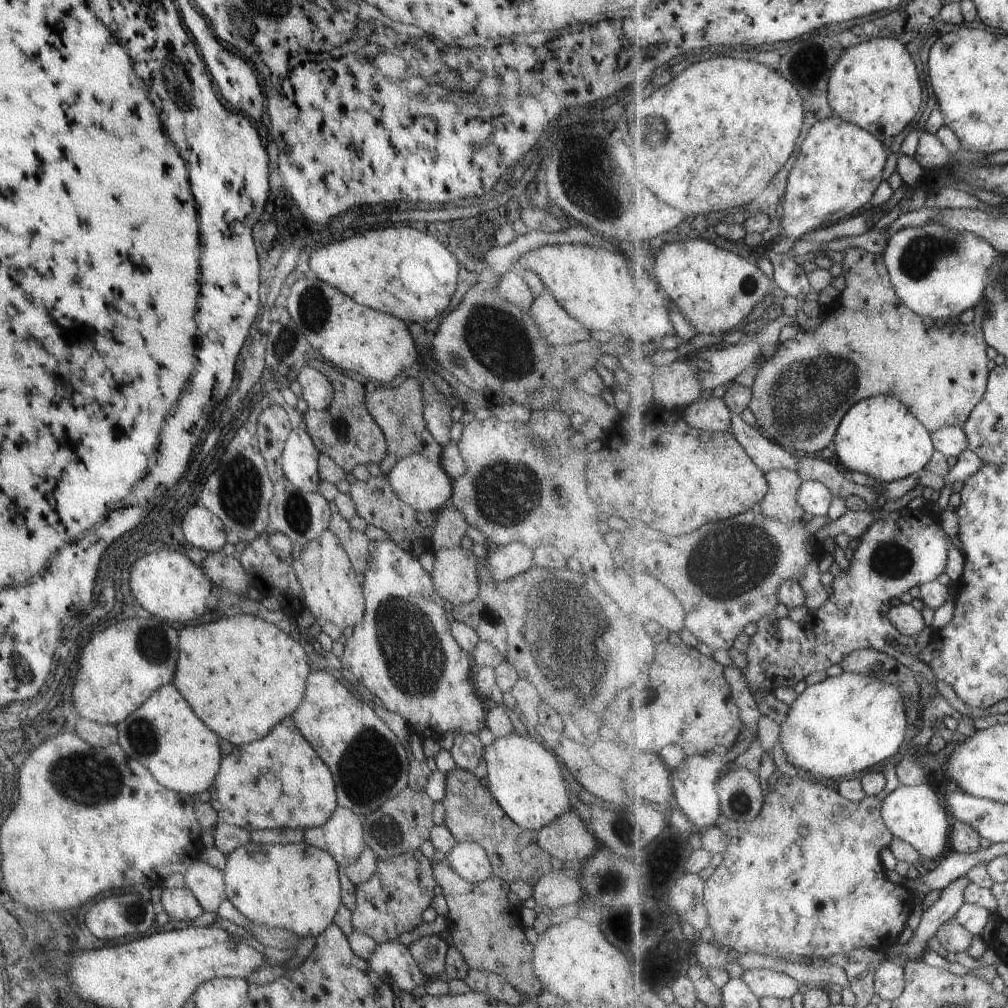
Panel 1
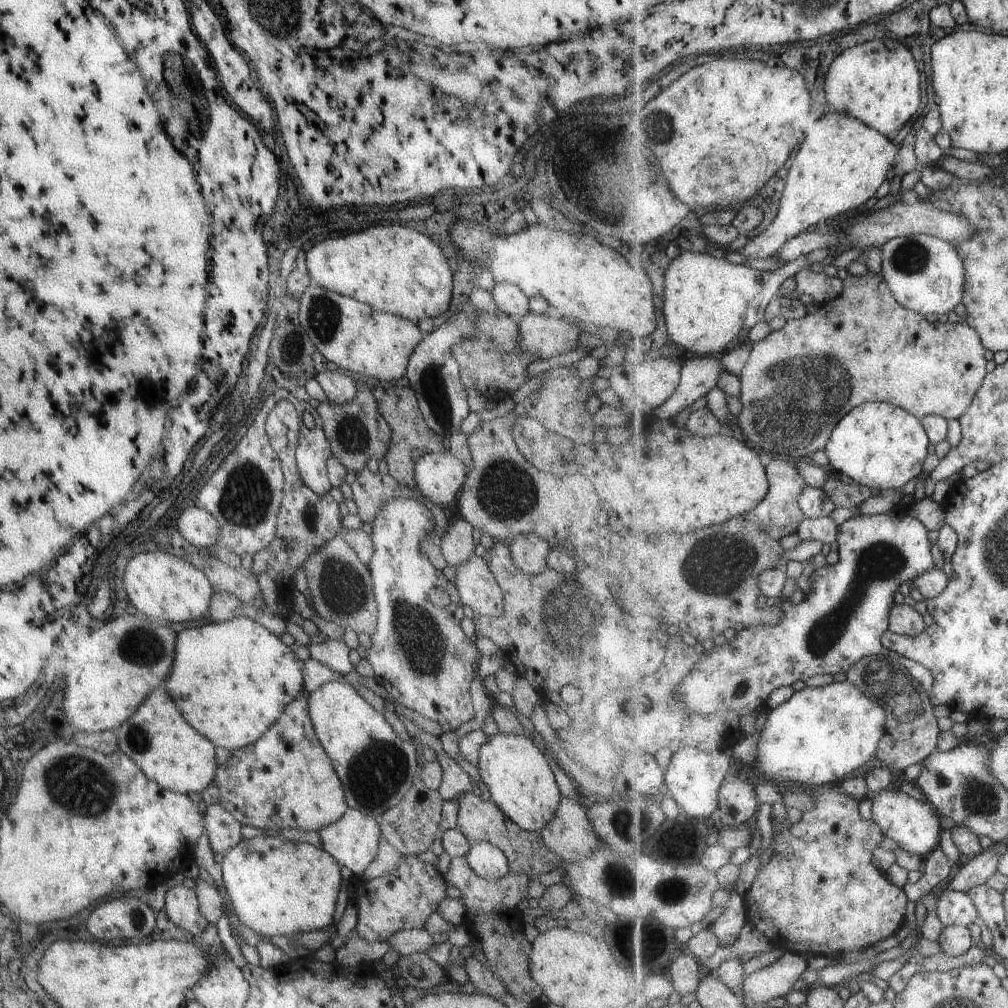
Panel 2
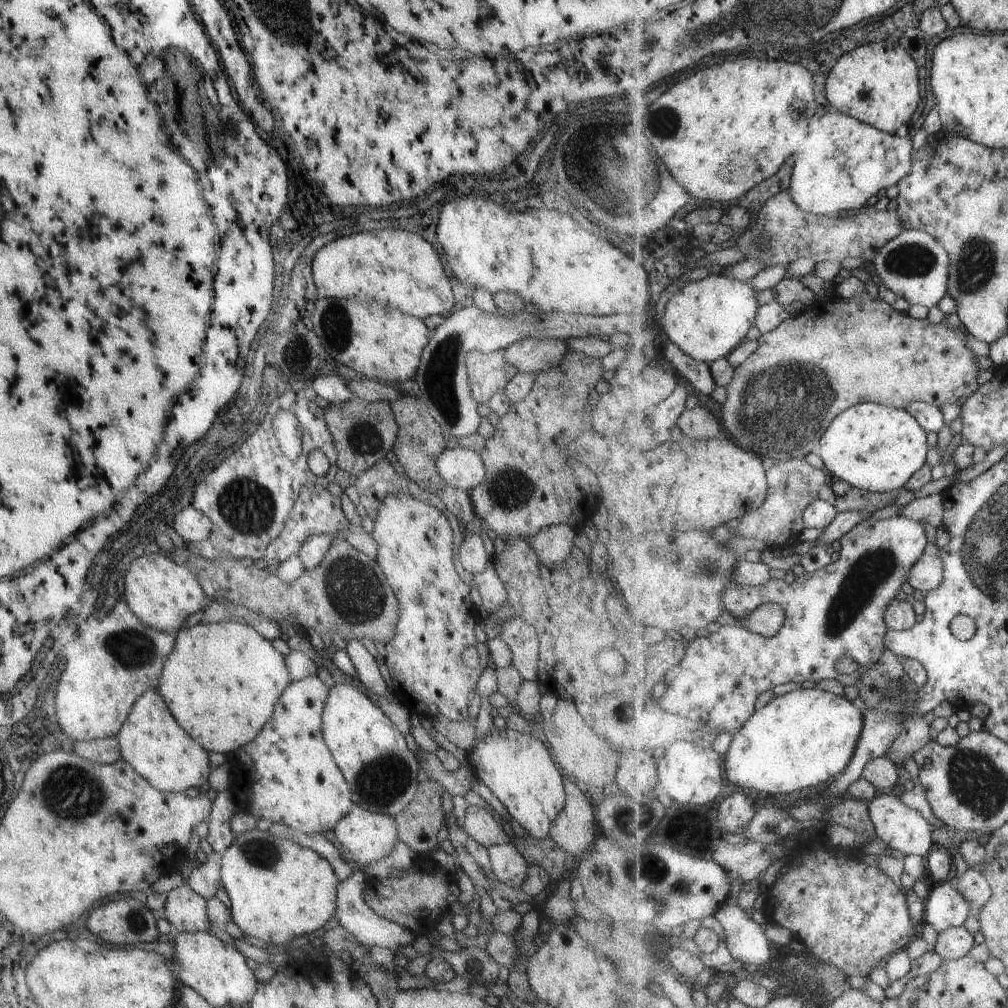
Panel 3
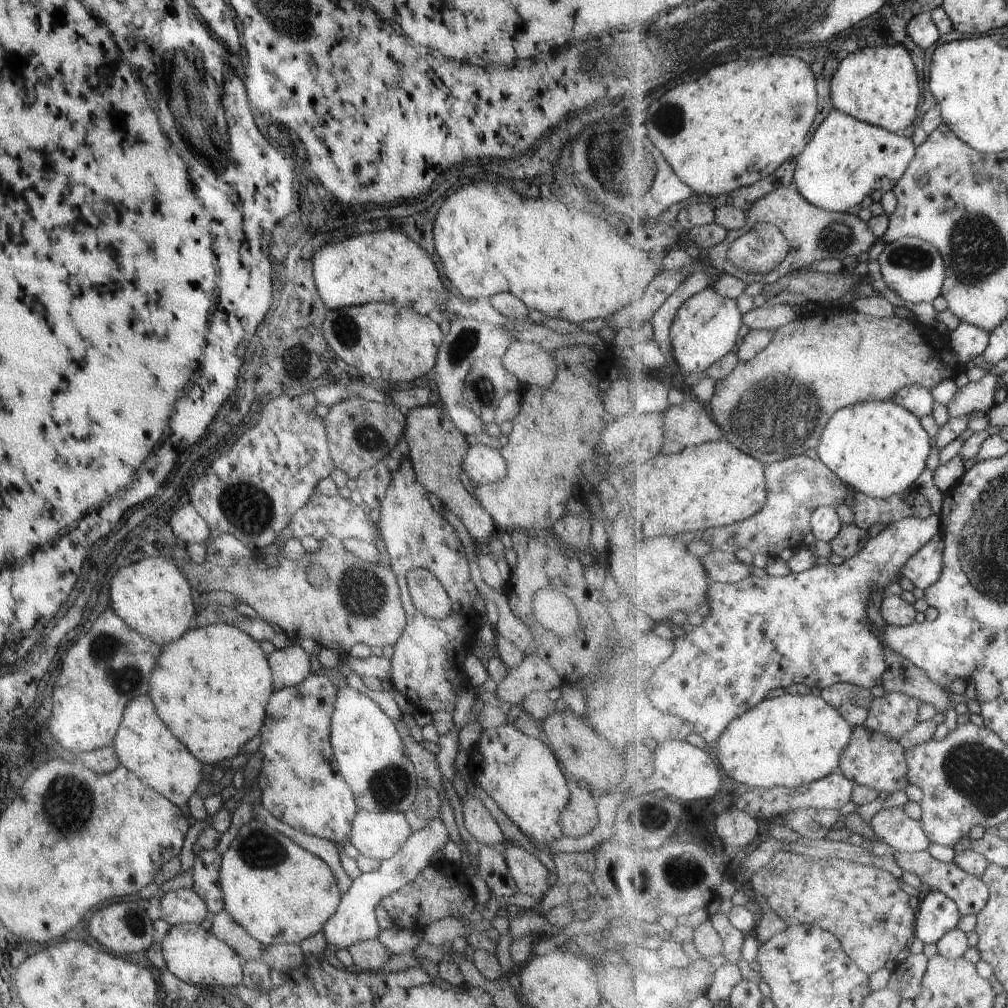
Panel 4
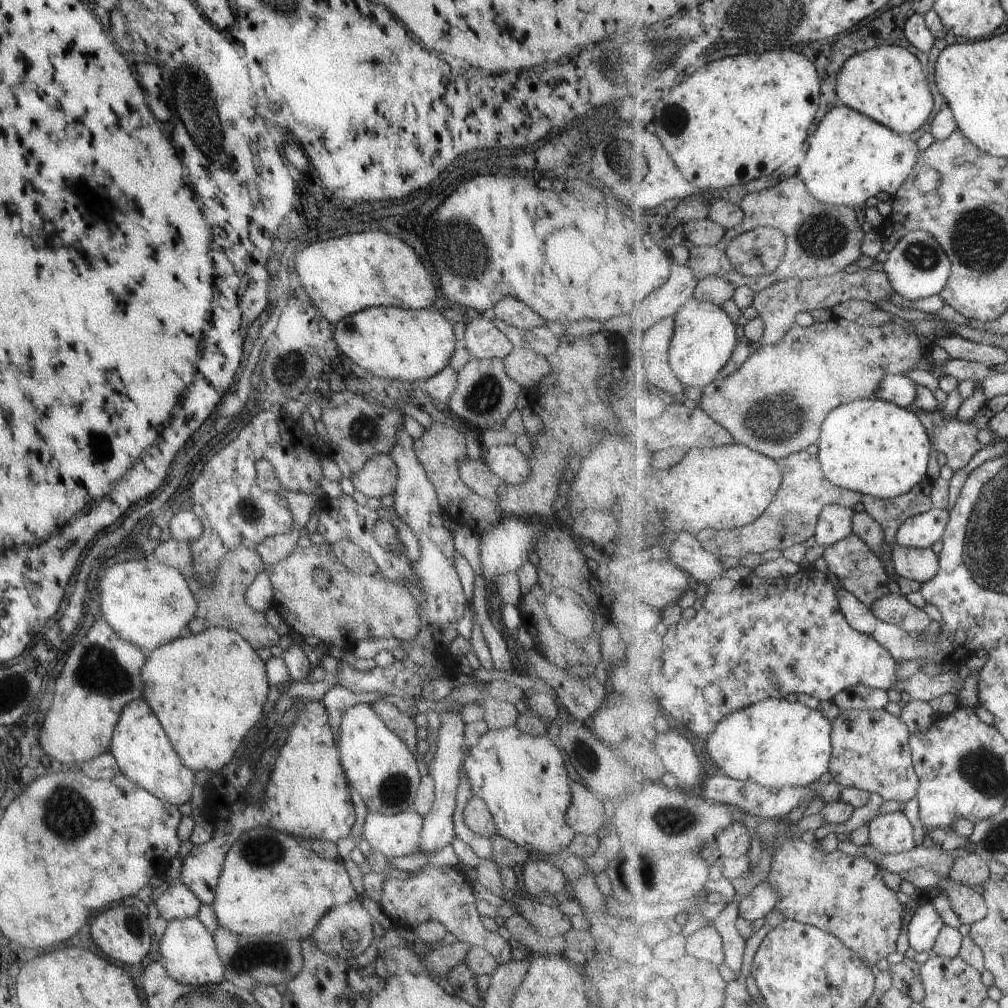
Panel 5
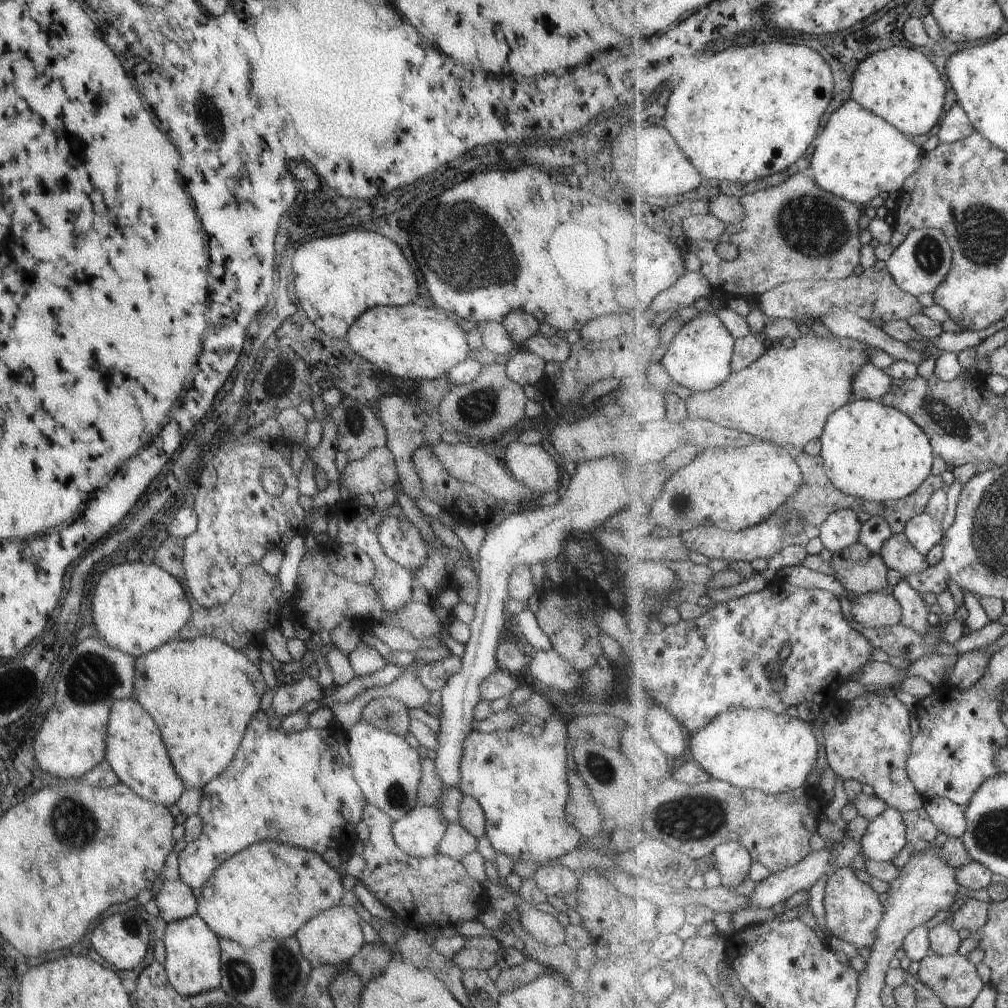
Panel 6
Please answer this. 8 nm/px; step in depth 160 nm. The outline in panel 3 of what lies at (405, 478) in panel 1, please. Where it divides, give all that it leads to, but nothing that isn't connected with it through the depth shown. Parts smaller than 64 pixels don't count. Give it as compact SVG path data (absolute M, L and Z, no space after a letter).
M459 446L445 449L434 459L434 469L442 481L468 493L486 475L480 454Z

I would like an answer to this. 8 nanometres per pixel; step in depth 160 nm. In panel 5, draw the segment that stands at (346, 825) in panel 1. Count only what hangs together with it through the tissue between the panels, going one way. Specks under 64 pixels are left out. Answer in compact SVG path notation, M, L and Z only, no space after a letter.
M410 808L394 815L367 811L360 836L366 840L371 851L386 857L415 854L420 850L418 836L423 819Z

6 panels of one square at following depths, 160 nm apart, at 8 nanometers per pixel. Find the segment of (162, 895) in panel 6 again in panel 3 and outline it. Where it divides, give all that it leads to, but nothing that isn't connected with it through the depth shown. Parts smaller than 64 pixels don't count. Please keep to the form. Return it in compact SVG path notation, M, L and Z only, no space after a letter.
M180 885L165 895L163 916L173 932L207 933L211 924L206 913L206 899L195 894L187 885Z

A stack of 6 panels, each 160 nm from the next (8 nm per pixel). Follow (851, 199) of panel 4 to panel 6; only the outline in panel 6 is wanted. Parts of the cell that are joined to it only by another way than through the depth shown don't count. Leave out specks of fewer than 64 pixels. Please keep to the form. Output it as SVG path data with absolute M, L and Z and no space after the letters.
M850 98L830 116L819 136L808 150L810 170L817 184L826 191L843 197L845 200L858 205L870 205L873 198L879 194L899 193L904 188L905 181L916 172L920 165L920 156L923 148L915 146L911 138L901 132L894 124L867 110L860 102Z

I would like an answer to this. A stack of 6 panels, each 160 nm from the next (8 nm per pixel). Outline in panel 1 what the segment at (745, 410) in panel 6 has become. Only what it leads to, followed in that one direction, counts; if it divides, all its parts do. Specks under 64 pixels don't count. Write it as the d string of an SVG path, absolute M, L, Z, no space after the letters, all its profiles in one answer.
M849 248L844 251L841 267L843 269L842 276L845 276L847 282L846 288L841 292L840 296L836 298L828 306L826 313L821 316L822 321L820 326L815 331L806 331L799 327L798 333L793 339L783 342L779 348L776 348L772 353L767 353L767 360L761 362L757 367L759 373L752 386L753 402L749 404L749 412L755 418L755 426L759 426L761 431L783 446L787 451L795 454L816 455L825 450L825 448L832 448L835 441L836 434L840 430L842 419L852 410L854 404L865 400L869 397L878 396L880 394L892 395L895 398L905 402L912 414L920 419L921 423L928 428L932 433L938 430L943 430L945 426L956 426L964 428L973 410L984 400L984 395L988 393L988 379L991 372L989 372L989 356L987 356L988 343L984 335L985 322L985 309L989 306L989 302L985 299L975 309L975 319L970 324L961 324L956 321L953 323L945 323L942 326L931 326L927 328L923 324L923 318L909 309L899 296L897 296L896 287L893 286L892 276L889 273L887 264L885 264L884 256L870 253L862 248Z

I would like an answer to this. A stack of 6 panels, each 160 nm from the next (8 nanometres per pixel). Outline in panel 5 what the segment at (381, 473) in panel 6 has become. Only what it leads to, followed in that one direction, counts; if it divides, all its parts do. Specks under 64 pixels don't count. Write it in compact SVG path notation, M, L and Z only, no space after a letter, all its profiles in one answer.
M377 453L353 473L350 481L355 490L368 497L381 498L392 492L396 479L396 466L388 454Z

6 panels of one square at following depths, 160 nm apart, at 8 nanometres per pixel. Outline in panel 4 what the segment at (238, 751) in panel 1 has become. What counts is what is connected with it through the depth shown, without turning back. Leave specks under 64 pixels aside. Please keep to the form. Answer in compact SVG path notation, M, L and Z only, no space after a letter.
M309 674L301 682L298 682L295 686L285 687L279 690L274 690L271 696L267 699L265 718L261 728L259 729L259 734L261 734L261 744L259 744L259 752L263 753L263 766L261 766L261 772L259 772L259 782L265 780L265 808L275 817L277 820L284 822L287 826L294 828L295 830L300 830L301 832L330 840L332 843L337 842L343 846L349 843L348 830L350 827L351 819L357 808L353 800L353 794L349 790L347 784L343 780L343 777L338 771L335 759L332 755L332 748L329 742L330 733L330 716L332 715L334 700L336 697L336 686L327 679L327 677L321 674Z

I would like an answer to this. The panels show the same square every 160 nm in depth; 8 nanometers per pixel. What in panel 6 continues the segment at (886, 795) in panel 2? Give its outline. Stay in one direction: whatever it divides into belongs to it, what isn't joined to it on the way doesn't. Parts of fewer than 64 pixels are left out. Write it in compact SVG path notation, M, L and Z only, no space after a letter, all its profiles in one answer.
M893 807L877 815L860 840L866 858L891 863L891 860L907 846L908 830L904 814Z

